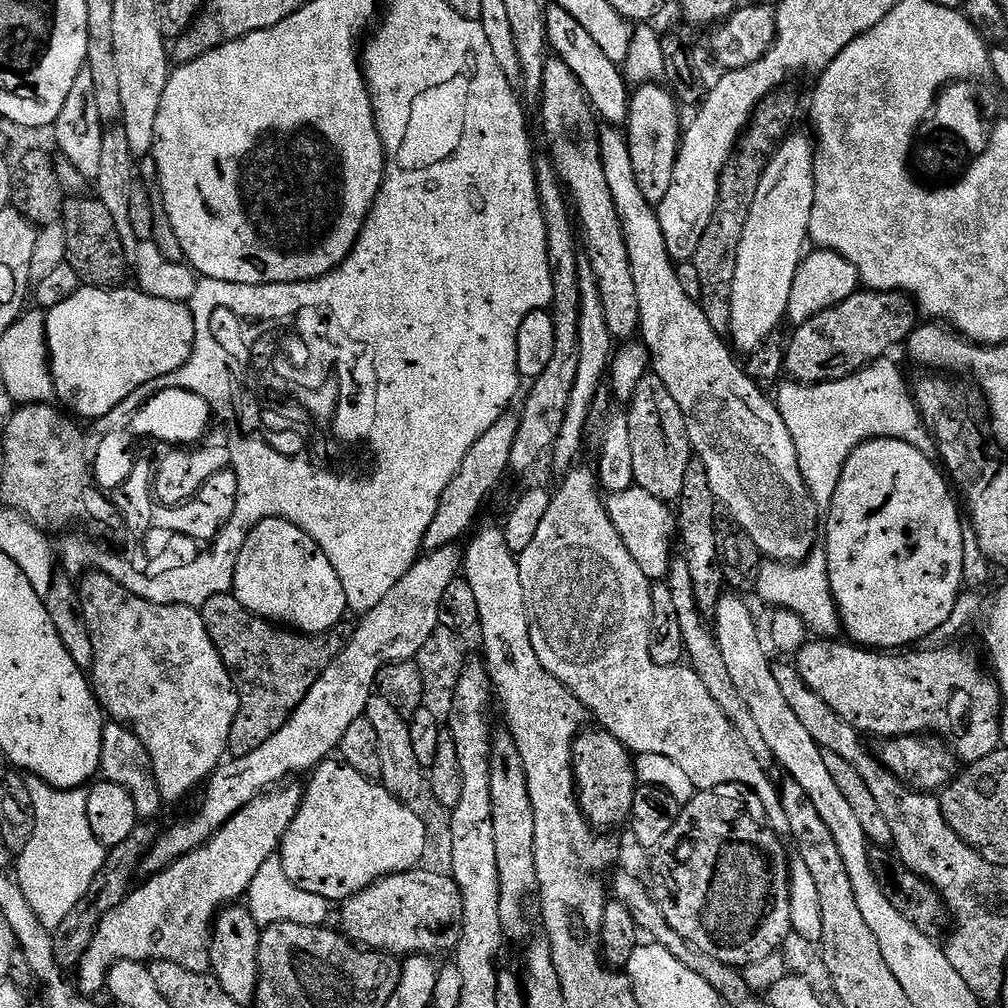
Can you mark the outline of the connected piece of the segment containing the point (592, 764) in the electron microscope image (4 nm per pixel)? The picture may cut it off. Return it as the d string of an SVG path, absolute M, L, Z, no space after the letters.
M581 731L572 743L572 773L576 779L576 800L582 814L596 830L612 830L629 823L634 794L638 787L633 753L609 732Z

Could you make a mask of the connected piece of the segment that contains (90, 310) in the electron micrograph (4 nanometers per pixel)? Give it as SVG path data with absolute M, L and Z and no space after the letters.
M81 286L74 294L74 298L66 298L66 302L62 302L62 306L47 309L44 325L46 326L46 338L48 339L48 358L52 366L52 381L56 391L55 399L57 401L61 400L59 403L73 417L79 418L81 421L100 420L103 416L105 418L111 417L112 411L126 398L137 395L143 390L146 382L154 382L158 378L177 372L190 358L194 346L194 318L192 317L192 309L187 303L166 302L166 298L147 296L145 292L132 286L117 286L110 289Z

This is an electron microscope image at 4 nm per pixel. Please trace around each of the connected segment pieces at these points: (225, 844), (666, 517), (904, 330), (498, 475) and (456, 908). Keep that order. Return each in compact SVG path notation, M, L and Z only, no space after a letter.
M288 787L265 791L263 796L238 810L204 845L153 875L149 884L133 887L126 899L102 918L98 934L94 934L94 942L90 942L90 950L86 950L75 973L75 983L85 997L103 993L108 971L123 960L169 960L186 966L191 972L207 973L211 969L212 930L216 917L247 893L262 862L279 853L290 822L294 822L300 803L304 801L299 787Z
M633 487L625 492L613 492L607 497L606 507L610 522L614 522L614 530L626 542L626 550L630 550L630 558L638 562L642 574L646 574L649 580L660 582L665 579L672 565L674 553L674 537L677 535L676 516L673 509L667 503L647 490Z
M858 290L850 298L846 298L846 302L842 302L838 306L834 306L830 310L826 310L814 318L810 318L810 322L799 325L799 327L793 331L796 333L793 334L792 341L787 341L784 349L785 373L787 373L787 375L791 377L791 379L797 384L829 384L831 380L841 380L847 376L853 376L855 372L862 371L865 366L874 363L875 360L885 359L885 357L891 353L888 352L891 350L891 348L896 348L899 346L899 344L901 347L901 345L907 341L909 334L911 334L911 332L918 327L918 319L916 320L916 316L918 317L917 309L914 307L913 301L909 299L907 295L898 292L874 292L871 290Z
M515 411L504 412L502 418L498 418L498 422L494 422L494 426L490 426L490 430L486 430L486 434L482 434L482 438L478 438L478 442L474 442L470 450L466 450L466 458L462 458L458 474L450 478L450 486L446 486L446 490L442 490L442 498L438 498L438 510L434 510L434 518L424 535L425 549L444 548L448 544L456 544L473 531L477 523L476 515L483 510L488 495L499 486L504 475L509 475L510 449L514 446L519 425L520 417Z
M421 867L411 872L393 872L377 884L343 901L340 924L353 944L397 958L409 954L451 953L462 938L462 894L451 875L427 873Z

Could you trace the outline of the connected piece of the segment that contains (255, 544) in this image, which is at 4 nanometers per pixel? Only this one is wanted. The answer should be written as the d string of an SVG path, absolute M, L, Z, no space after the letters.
M264 520L248 535L238 554L232 592L238 602L242 602L242 606L246 606L246 610L255 616L262 616L269 622L287 626L301 634L333 631L344 612L349 611L338 570L330 566L330 558L326 558L320 547L302 530L298 530L298 526L285 520Z

